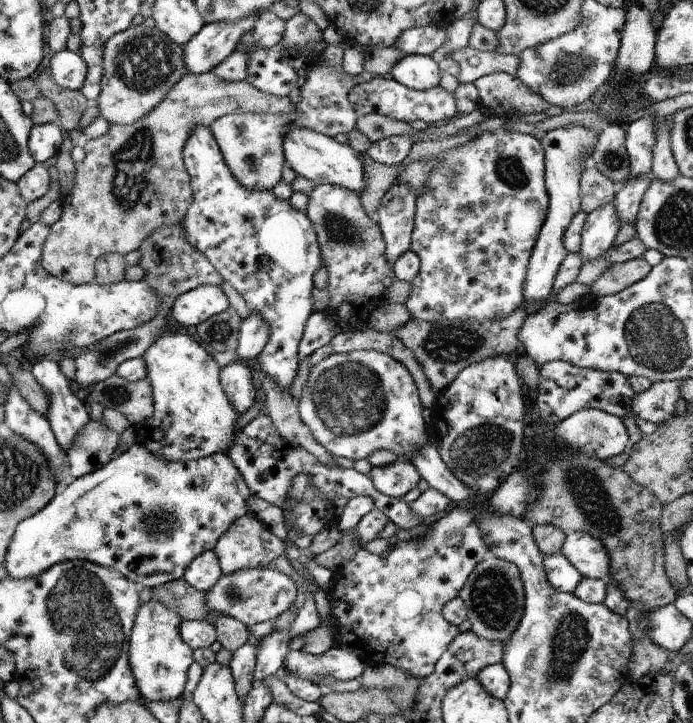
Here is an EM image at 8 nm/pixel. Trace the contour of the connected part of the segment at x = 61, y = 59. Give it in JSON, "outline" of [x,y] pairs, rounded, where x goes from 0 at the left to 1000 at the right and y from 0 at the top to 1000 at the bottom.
{"outline":[[[98,68],[71,77],[69,91],[78,113],[98,124],[117,124],[127,107],[127,87]]]}

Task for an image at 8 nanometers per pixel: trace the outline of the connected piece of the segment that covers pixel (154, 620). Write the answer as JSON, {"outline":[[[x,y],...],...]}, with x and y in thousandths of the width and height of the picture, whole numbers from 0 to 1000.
{"outline":[[[219,827],[199,842],[199,860],[193,860],[186,888],[186,916],[193,921],[193,938],[198,942],[203,970],[245,971],[263,967],[268,929],[280,916],[278,895],[261,881],[264,855],[254,844],[237,838]]]}

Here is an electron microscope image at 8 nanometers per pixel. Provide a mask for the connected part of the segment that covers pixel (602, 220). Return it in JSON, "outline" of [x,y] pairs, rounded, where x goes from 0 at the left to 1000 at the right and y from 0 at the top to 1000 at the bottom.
{"outline":[[[880,279],[848,295],[840,318],[840,340],[835,354],[841,362],[866,357],[882,343],[898,307],[889,296],[886,279]]]}

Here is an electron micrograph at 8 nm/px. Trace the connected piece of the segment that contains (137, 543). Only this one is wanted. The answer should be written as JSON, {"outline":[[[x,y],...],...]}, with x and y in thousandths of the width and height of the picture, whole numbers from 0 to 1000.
{"outline":[[[196,611],[185,622],[173,628],[170,633],[165,633],[165,636],[160,636],[156,643],[149,645],[144,650],[137,650],[134,654],[124,656],[123,660],[107,664],[107,667],[95,672],[89,683],[82,683],[78,692],[71,694],[63,704],[32,721],[25,728],[23,740],[14,750],[6,786],[12,790],[12,799],[17,799],[17,802],[40,802],[40,799],[49,799],[55,794],[63,794],[66,788],[88,777],[121,775],[141,779],[149,784],[163,786],[180,794],[182,799],[206,808],[208,812],[222,815],[250,802],[266,799],[273,781],[284,770],[289,770],[291,765],[296,765],[299,761],[307,761],[313,755],[313,750],[319,747],[319,743],[338,726],[338,722],[342,722],[343,716],[361,708],[355,700],[355,694],[358,694],[358,689],[364,685],[361,674],[355,672],[354,661],[349,661],[348,651],[342,649],[341,642],[329,628],[315,625],[315,628],[306,628],[306,631],[286,636],[242,639],[242,636],[237,636],[231,631],[222,631],[211,617],[205,617],[205,614]]]}

